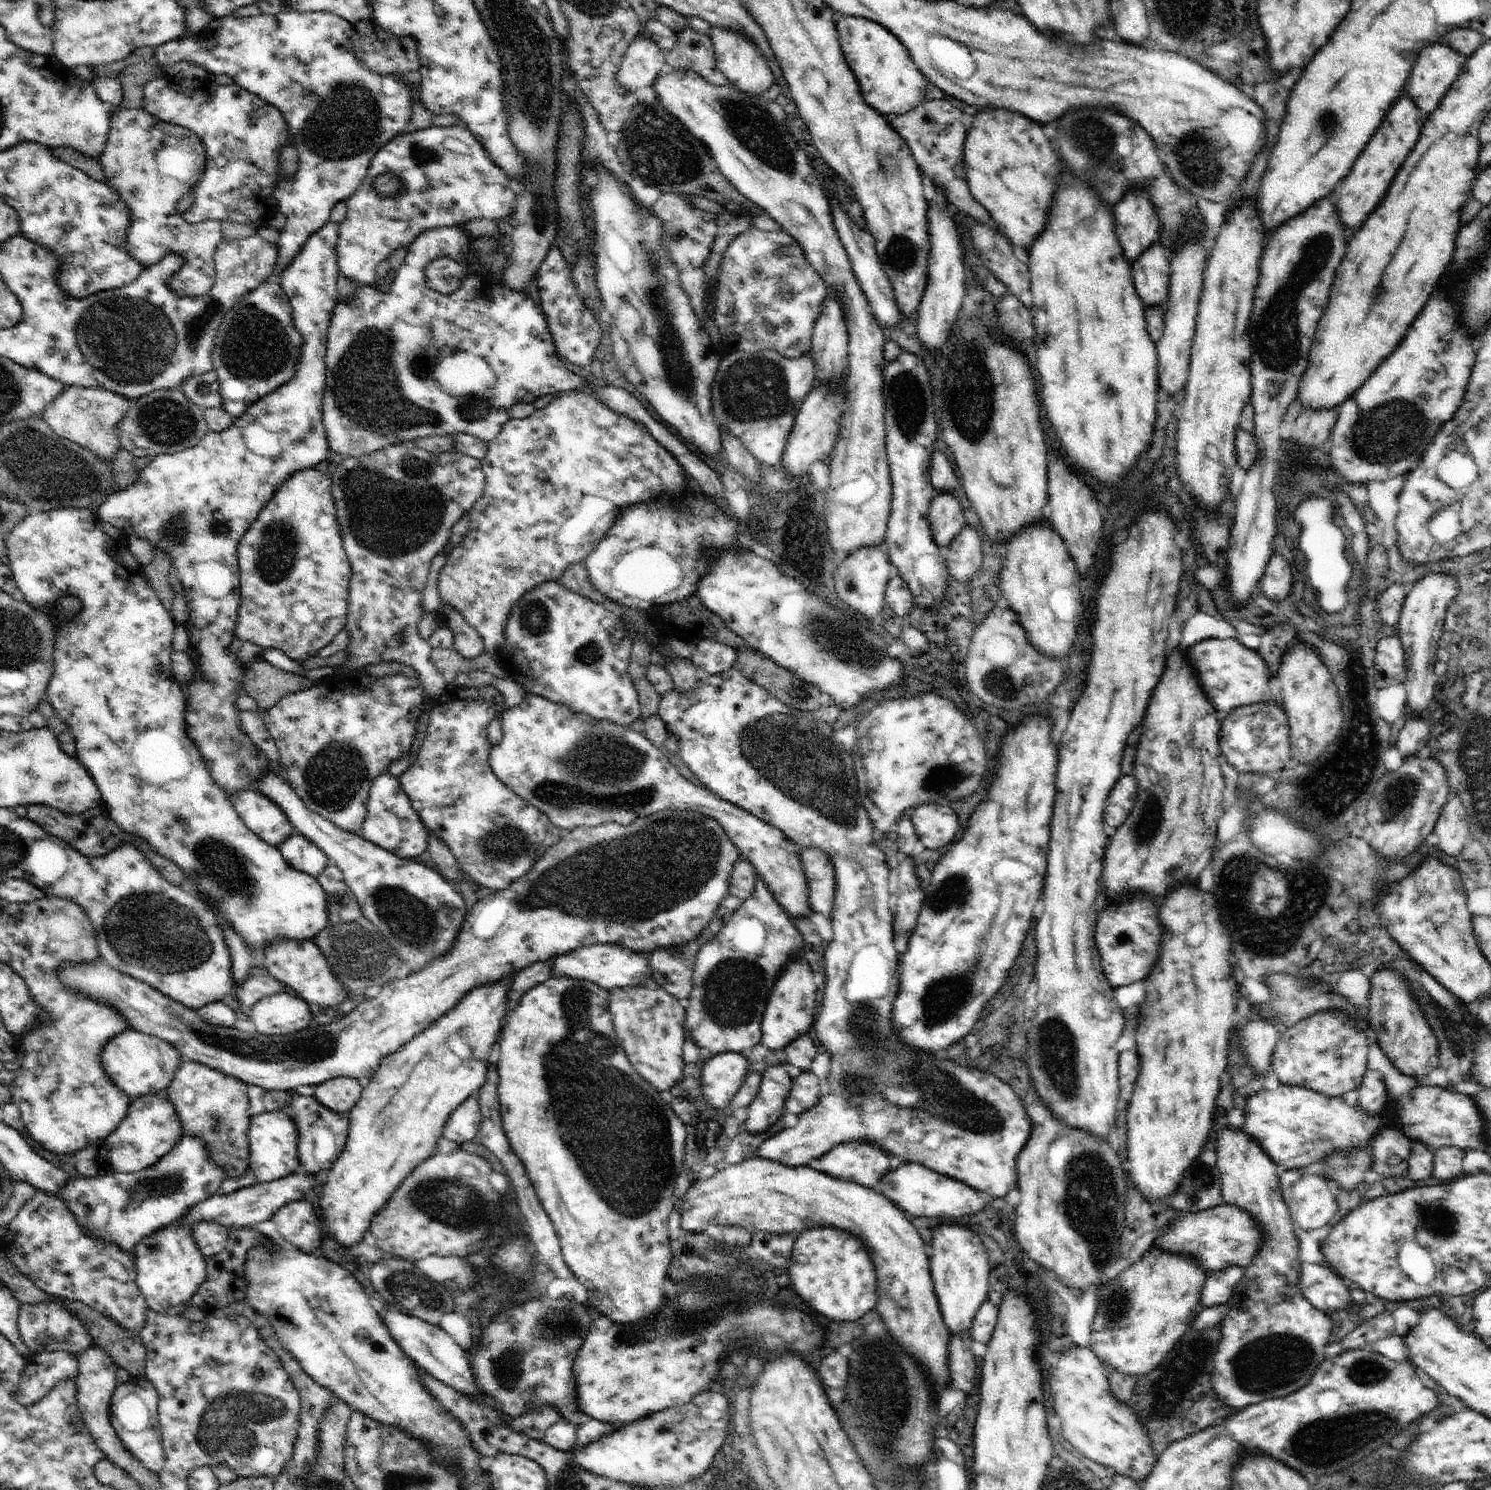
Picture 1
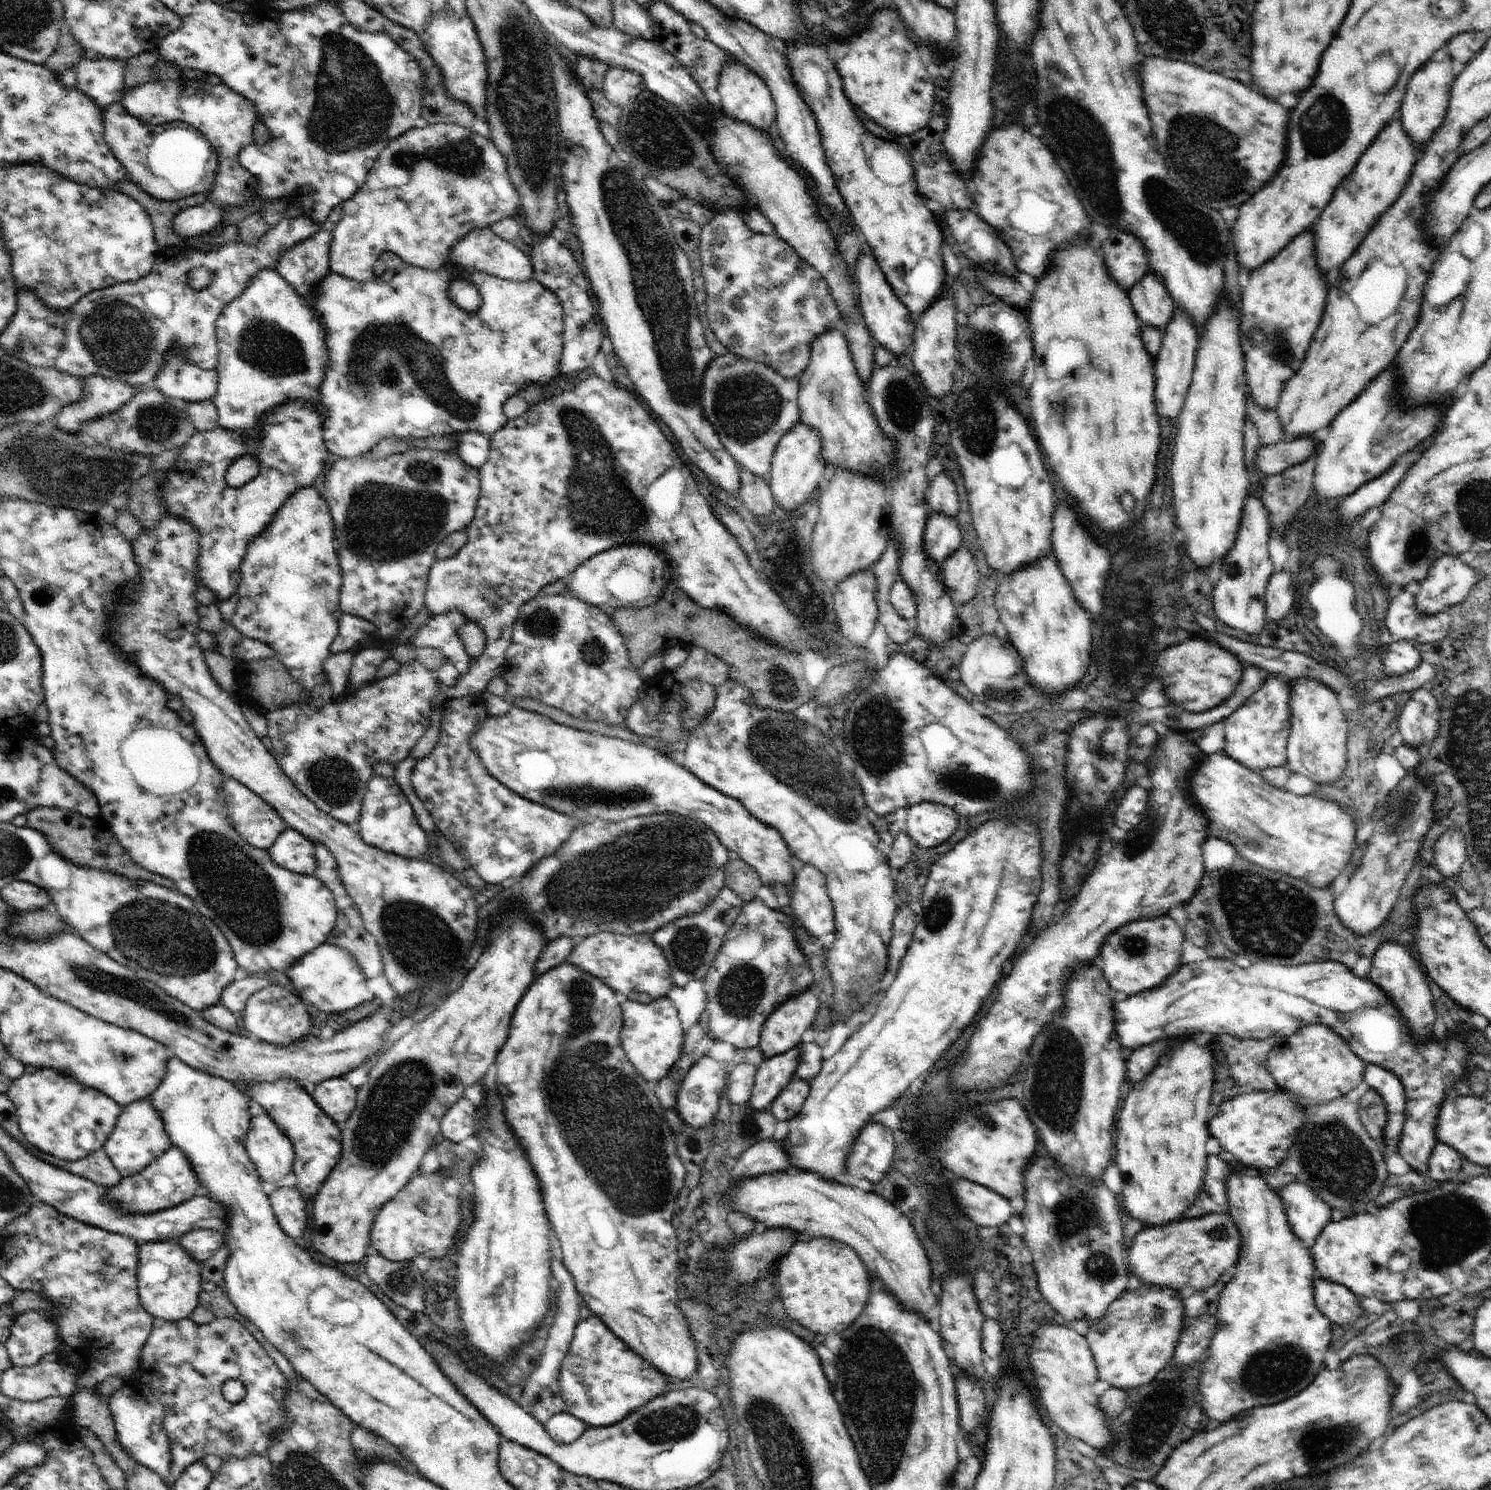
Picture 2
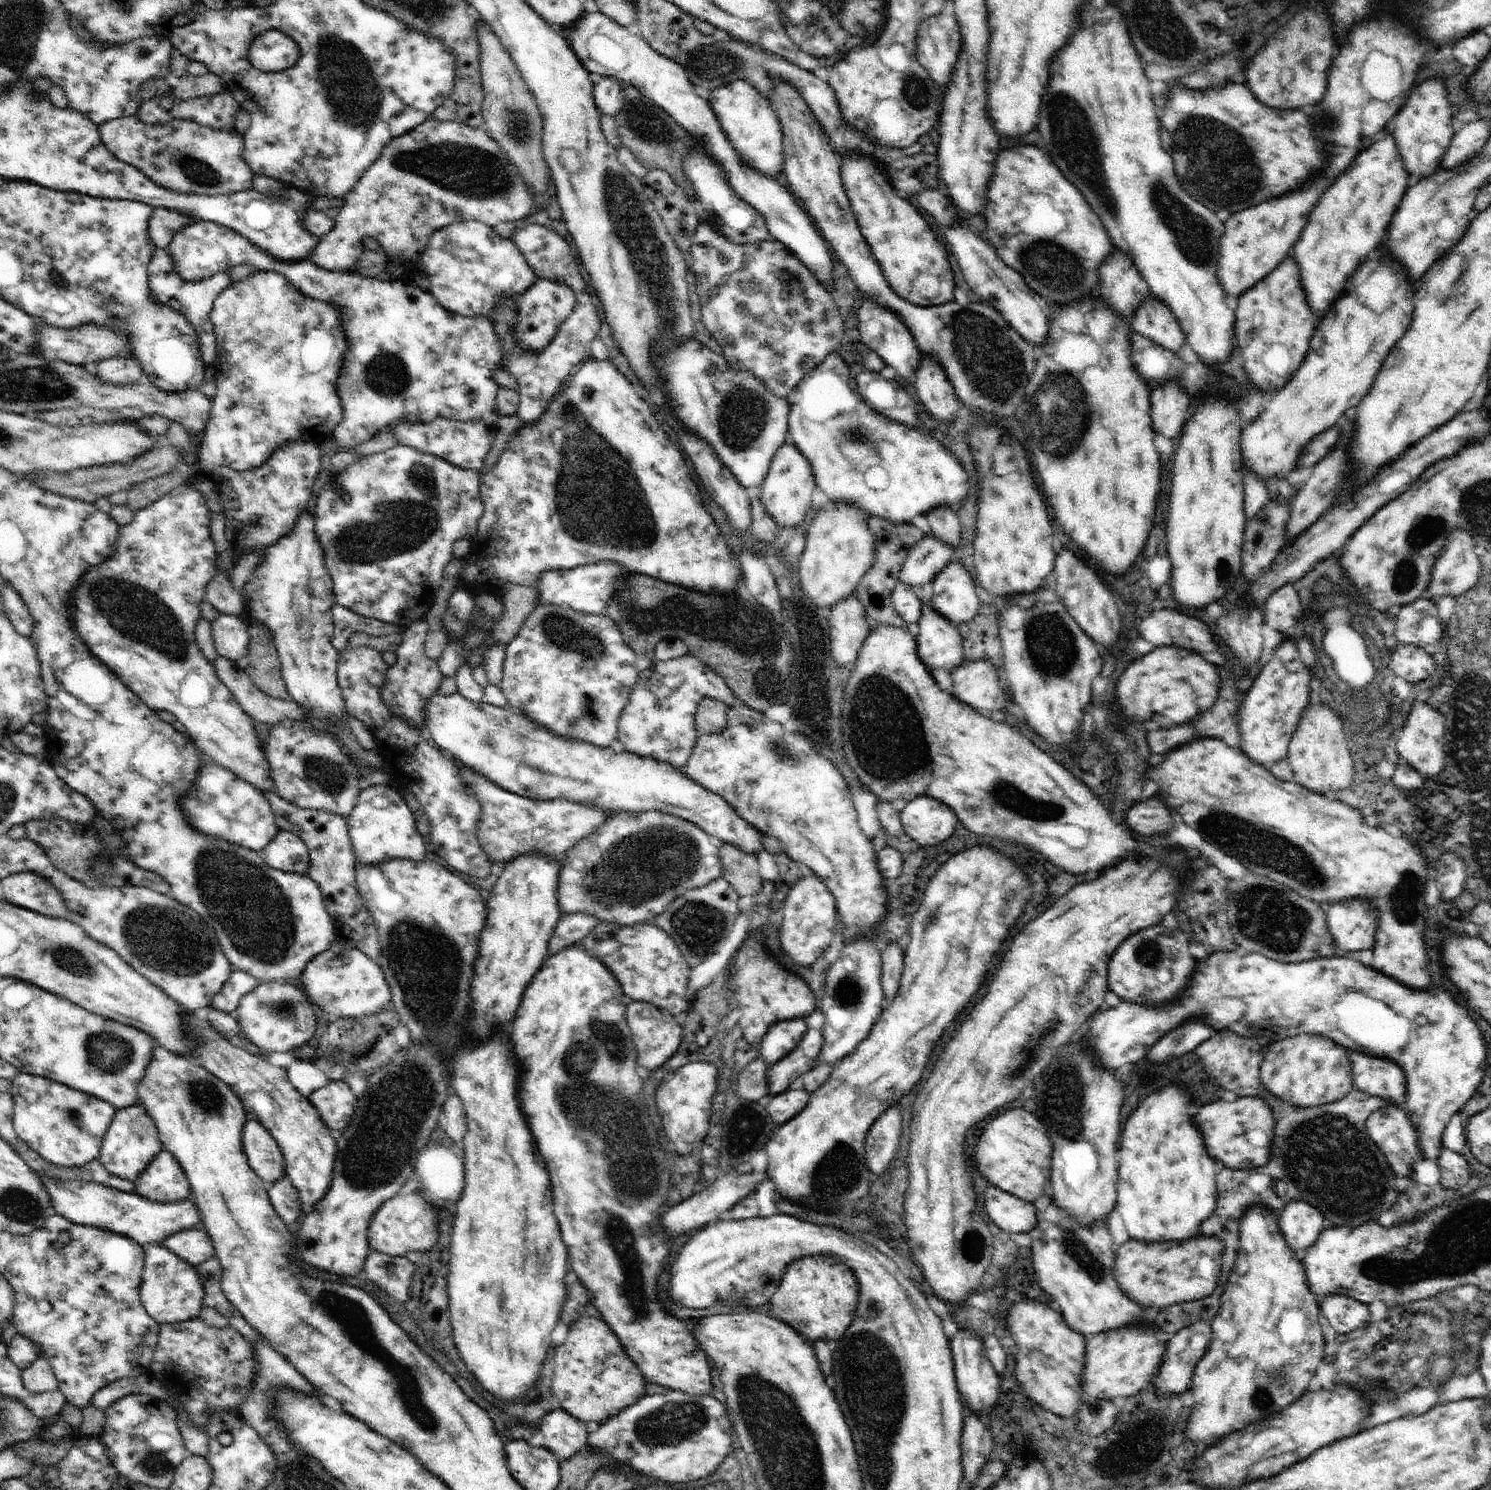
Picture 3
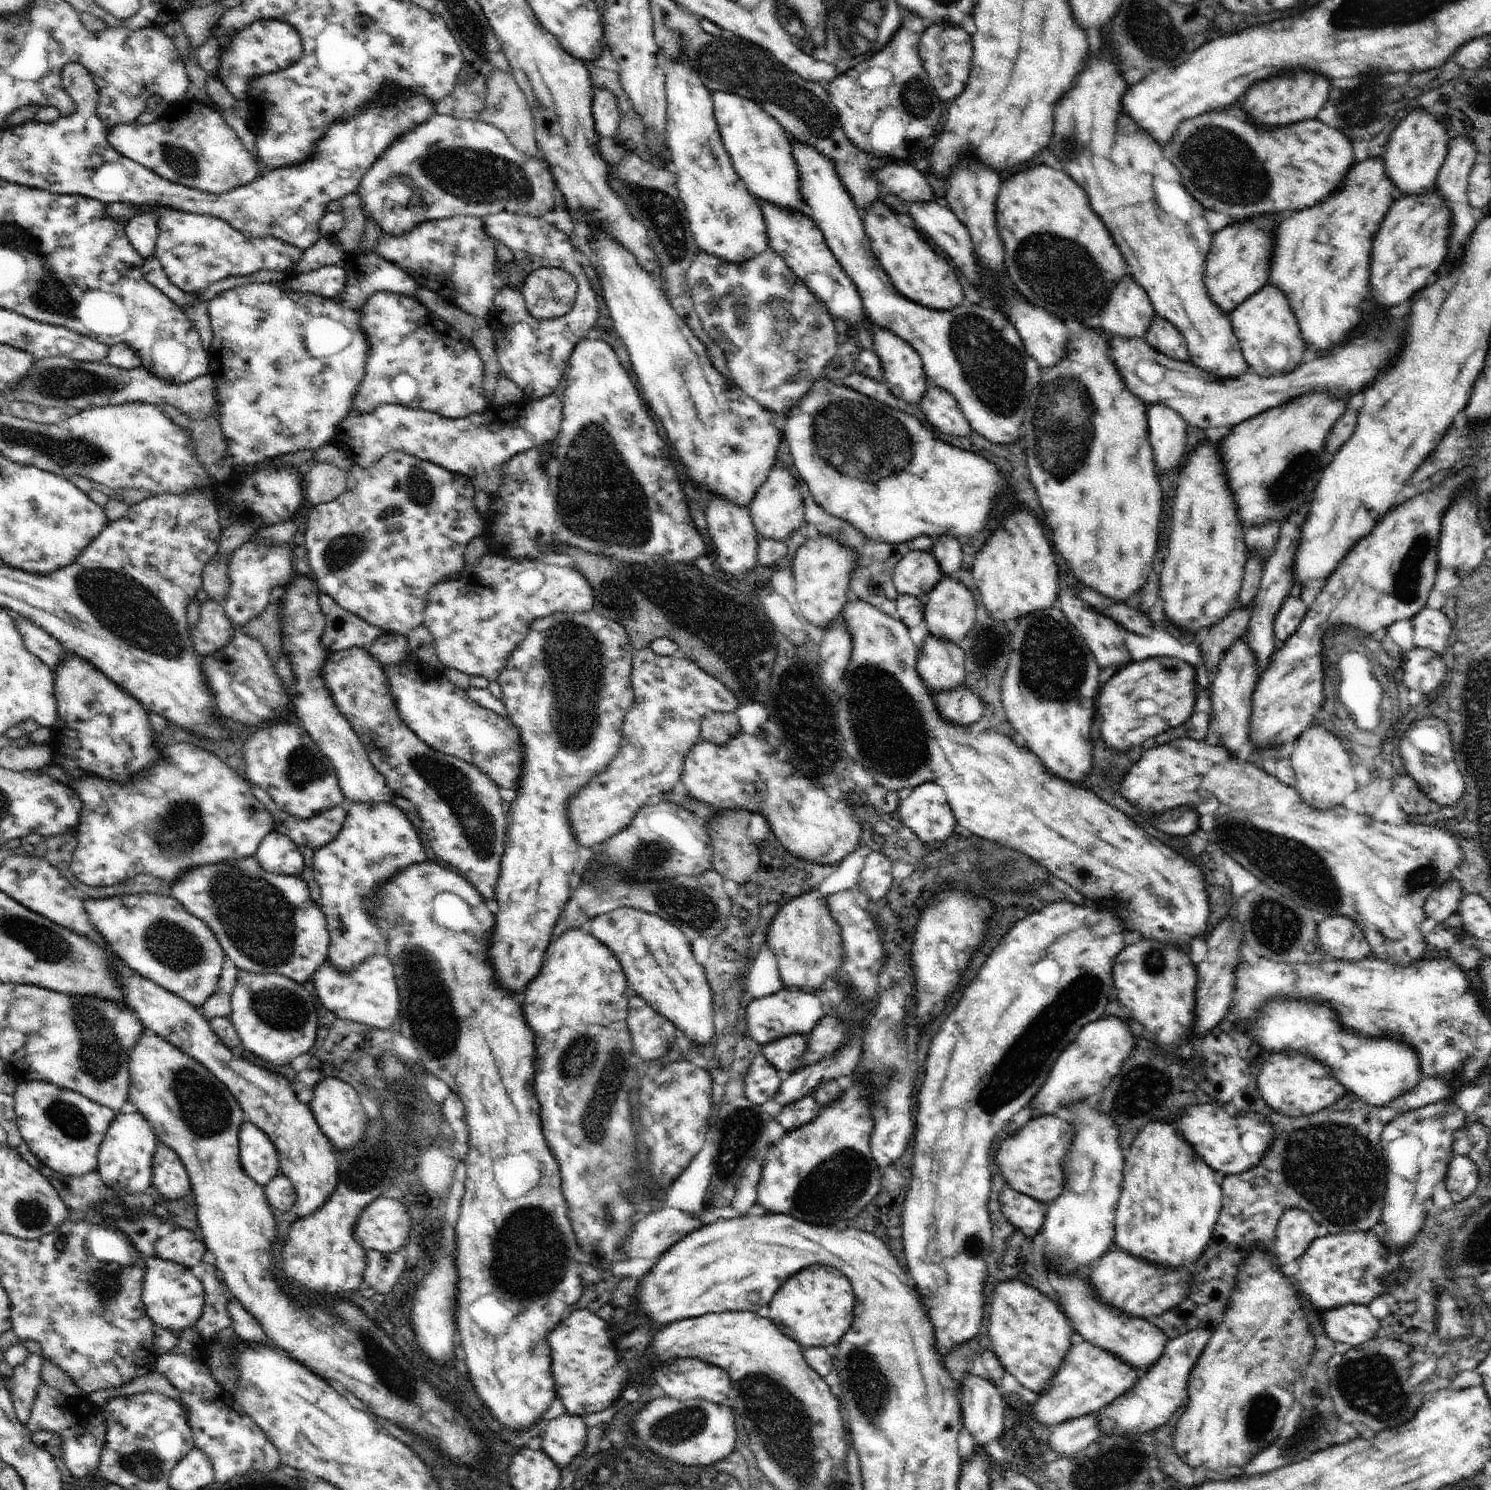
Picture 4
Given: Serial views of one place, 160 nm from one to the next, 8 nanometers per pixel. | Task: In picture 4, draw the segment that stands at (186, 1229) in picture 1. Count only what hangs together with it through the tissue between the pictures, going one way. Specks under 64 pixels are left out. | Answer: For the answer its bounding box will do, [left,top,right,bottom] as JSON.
[141,1255,205,1334]

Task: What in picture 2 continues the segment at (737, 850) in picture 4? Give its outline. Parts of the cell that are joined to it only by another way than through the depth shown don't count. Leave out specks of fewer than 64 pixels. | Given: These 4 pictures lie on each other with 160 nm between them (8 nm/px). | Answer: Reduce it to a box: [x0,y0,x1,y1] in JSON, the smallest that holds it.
[725,859,763,903]

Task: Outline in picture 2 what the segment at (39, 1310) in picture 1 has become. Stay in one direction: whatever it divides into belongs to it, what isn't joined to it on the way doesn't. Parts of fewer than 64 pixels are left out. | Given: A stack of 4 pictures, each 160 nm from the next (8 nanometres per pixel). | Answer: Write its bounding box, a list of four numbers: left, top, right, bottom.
[4,1311,62,1367]

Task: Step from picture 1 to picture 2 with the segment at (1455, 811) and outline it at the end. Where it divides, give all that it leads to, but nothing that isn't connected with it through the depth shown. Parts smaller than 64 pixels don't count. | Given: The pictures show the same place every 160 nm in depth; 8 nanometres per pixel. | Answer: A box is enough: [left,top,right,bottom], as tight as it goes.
[1434,828,1466,878]

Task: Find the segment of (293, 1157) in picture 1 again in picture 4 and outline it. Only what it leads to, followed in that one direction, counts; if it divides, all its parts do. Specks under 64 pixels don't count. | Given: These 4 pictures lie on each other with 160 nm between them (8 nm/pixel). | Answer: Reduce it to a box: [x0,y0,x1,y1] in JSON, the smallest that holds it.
[239,1121,280,1187]

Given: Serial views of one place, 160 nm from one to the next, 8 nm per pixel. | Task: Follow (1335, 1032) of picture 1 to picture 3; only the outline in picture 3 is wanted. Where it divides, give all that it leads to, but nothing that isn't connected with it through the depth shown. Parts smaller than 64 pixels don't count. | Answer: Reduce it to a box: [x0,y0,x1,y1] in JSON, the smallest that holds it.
[1261,1033,1353,1107]

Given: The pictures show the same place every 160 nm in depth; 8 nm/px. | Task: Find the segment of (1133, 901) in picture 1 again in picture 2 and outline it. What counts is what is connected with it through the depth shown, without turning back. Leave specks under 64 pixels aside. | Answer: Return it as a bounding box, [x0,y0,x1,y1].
[1100,916,1184,996]

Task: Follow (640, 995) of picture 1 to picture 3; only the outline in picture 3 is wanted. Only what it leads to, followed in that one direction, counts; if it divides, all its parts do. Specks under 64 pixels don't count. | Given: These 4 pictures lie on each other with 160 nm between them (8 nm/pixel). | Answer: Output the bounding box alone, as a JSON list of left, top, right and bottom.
[625,1001,683,1072]

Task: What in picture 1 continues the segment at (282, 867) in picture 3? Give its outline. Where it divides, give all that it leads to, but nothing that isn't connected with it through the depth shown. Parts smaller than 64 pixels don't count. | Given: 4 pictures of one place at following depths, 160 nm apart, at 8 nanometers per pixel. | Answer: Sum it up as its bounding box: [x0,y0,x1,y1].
[277,833,330,878]

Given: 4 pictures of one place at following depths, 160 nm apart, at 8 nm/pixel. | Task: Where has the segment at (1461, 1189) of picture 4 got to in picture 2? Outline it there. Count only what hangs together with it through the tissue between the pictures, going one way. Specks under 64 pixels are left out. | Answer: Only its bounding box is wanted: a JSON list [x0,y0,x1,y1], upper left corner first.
[1428,1143,1464,1185]

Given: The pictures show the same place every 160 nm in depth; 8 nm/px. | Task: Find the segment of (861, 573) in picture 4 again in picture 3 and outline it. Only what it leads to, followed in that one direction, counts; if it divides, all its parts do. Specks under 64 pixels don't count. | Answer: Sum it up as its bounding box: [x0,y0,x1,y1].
[853,517,924,629]

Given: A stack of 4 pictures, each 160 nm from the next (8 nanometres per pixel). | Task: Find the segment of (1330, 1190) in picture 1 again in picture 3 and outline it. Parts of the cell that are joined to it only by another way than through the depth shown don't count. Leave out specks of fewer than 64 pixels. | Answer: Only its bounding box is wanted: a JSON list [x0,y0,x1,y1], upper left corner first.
[1278,1201,1325,1252]

